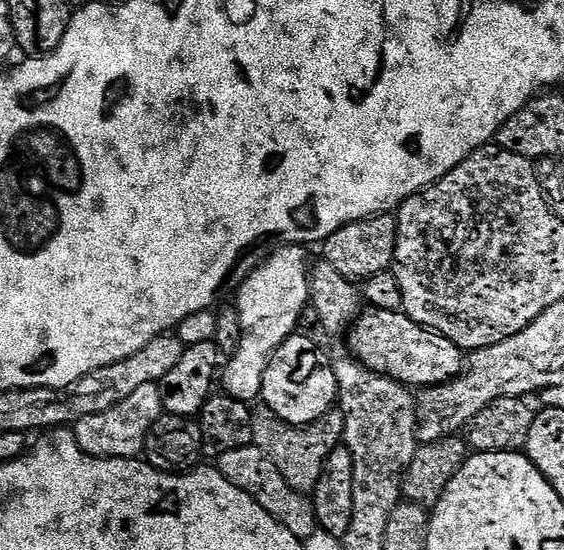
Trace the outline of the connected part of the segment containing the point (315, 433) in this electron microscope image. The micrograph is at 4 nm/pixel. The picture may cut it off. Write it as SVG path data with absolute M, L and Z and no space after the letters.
M258 403L251 410L253 446L265 454L280 471L287 484L294 487L312 487L322 474L328 453L336 449L345 436L343 411L335 407L318 419L295 423L280 419L267 405Z

